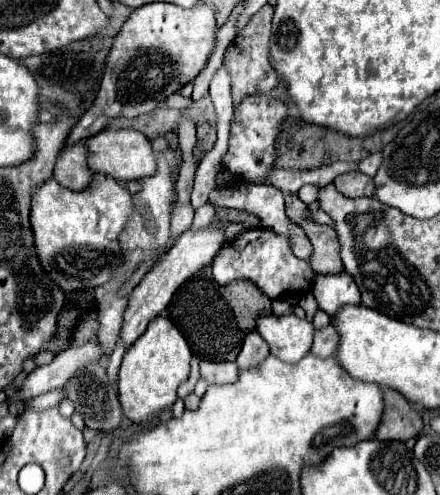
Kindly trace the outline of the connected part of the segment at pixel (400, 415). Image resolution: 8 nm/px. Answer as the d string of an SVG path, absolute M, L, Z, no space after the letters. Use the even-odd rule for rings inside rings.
M383 389L383 417L375 431L375 439L379 441L407 441L411 437L417 437L423 429L421 415L413 411L413 407L407 403L401 393L393 389Z

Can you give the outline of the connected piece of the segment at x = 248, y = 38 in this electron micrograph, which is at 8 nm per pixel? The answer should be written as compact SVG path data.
M265 5L253 19L245 25L245 29L237 35L233 45L227 51L227 67L233 81L233 103L239 103L243 97L253 93L265 93L271 91L277 85L277 73L269 63L269 39L271 39L271 17L273 7Z

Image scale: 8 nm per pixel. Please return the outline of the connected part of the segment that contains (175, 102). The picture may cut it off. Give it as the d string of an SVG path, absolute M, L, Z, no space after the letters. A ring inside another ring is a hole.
M177 92L168 97L164 102L164 105L170 108L184 110L193 107L195 102L193 102L191 98L184 97L179 92Z

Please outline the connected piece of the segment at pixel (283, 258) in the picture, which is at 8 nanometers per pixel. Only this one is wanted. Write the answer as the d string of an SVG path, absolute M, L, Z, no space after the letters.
M247 229L233 243L221 249L221 253L213 261L213 279L219 285L227 285L235 279L253 281L269 299L279 299L283 295L301 297L309 291L313 269L309 261L297 259L291 251L289 239L271 229Z

